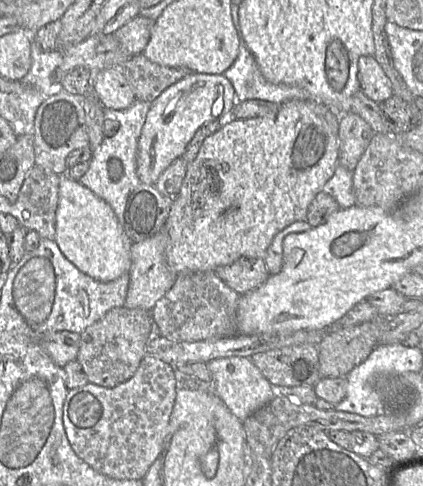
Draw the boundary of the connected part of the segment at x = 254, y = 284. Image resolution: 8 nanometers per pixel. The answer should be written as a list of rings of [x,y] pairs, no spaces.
[[[240,258],[229,265],[217,267],[215,272],[239,295],[259,287],[270,275],[262,258]]]

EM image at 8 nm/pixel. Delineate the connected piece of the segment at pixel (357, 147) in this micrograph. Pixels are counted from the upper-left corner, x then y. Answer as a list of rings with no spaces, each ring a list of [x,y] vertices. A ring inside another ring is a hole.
[[[346,112],[340,116],[338,164],[353,171],[370,143],[374,131],[359,115]]]

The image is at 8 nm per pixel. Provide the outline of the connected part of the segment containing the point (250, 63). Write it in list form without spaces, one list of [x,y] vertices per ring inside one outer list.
[[[232,4],[231,15],[239,37],[239,53],[223,75],[233,85],[237,102],[258,99],[282,104],[292,100],[294,96],[307,95],[308,92],[302,88],[286,84],[272,84],[263,77],[243,39],[239,26],[237,5]]]

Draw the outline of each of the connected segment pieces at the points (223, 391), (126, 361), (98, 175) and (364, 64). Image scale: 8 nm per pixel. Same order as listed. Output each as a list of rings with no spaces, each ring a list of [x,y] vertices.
[[[248,357],[216,358],[206,364],[212,375],[215,394],[240,421],[244,421],[270,402],[276,394],[276,388],[268,382]]]
[[[124,306],[109,310],[80,334],[76,359],[87,375],[88,382],[111,388],[130,379],[147,354],[146,345],[154,332],[154,321],[149,310],[129,309]]]
[[[135,101],[124,110],[103,108],[106,119],[119,121],[119,129],[113,137],[104,137],[100,146],[92,152],[93,156],[89,161],[89,169],[78,181],[106,202],[123,226],[127,199],[140,183],[136,173],[136,154],[138,139],[150,107],[151,102]]]
[[[373,56],[359,58],[358,80],[360,90],[376,103],[381,103],[393,94],[390,80]]]

